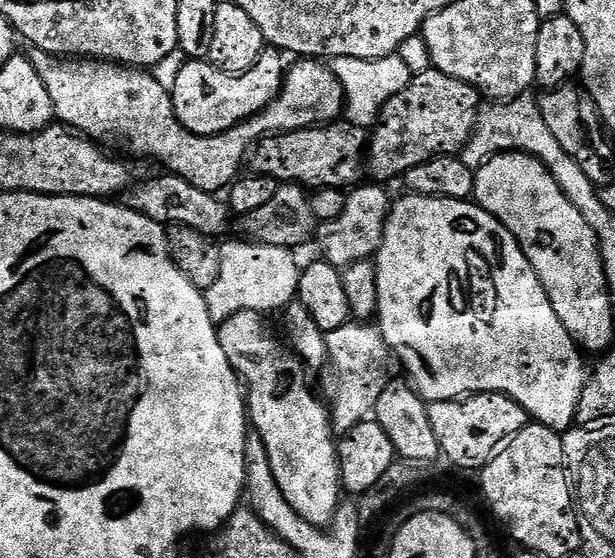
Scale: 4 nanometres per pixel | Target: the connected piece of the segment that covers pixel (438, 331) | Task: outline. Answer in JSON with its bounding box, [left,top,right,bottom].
[374,194,586,434]

